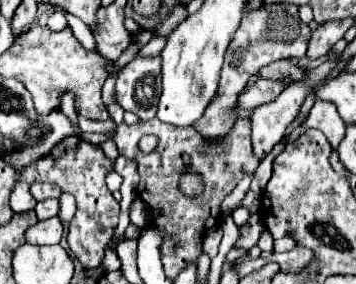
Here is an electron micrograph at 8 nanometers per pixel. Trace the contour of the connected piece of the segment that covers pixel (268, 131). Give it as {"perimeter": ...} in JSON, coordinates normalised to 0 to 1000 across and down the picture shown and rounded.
{"perimeter":[[[941,211],[941,218],[907,218],[902,232],[874,239],[846,289],[806,303],[767,359],[739,366],[739,373],[728,373],[728,380],[711,394],[711,415],[705,415],[705,430],[711,430],[711,472],[705,472],[705,479],[711,479],[711,528],[722,535],[722,556],[739,563],[739,556],[767,528],[767,514],[801,479],[806,444],[834,415],[834,401],[840,401],[840,387],[846,387],[846,373],[851,373],[862,331],[868,331],[868,324],[885,310],[885,296],[890,296],[896,282],[907,282],[941,232],[947,232],[947,211]]]}

